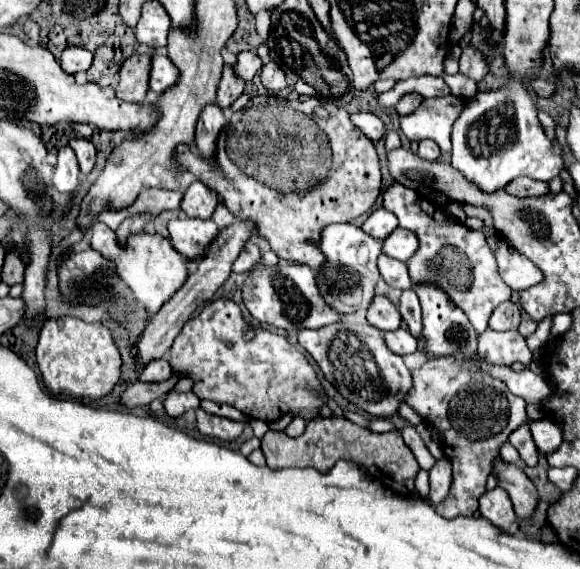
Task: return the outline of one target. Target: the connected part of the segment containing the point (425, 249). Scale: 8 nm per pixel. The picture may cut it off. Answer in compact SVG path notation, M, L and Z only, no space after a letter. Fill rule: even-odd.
M394 183L388 191L384 191L384 209L392 211L398 217L400 227L414 231L420 239L420 249L408 261L412 283L438 283L452 297L452 301L464 309L474 329L482 333L488 327L488 319L496 305L508 301L512 293L496 269L494 253L490 251L484 233L472 231L466 225L448 225L448 217L444 217L444 209L440 209L440 205L428 197L420 197L420 193L400 183Z

